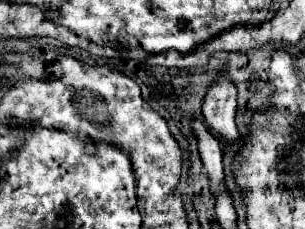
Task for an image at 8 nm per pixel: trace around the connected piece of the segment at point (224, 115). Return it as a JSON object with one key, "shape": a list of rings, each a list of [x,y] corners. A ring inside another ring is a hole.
{"shape":[[[227,74],[219,76],[203,102],[203,118],[207,126],[225,142],[237,142],[239,130],[235,124],[235,106],[237,106],[237,90]]]}

